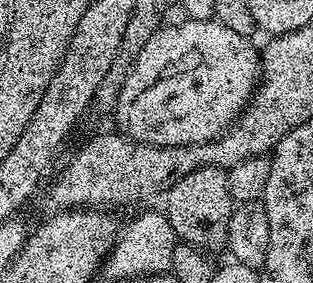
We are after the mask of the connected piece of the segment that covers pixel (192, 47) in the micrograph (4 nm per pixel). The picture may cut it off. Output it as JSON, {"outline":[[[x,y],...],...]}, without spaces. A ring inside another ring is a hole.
{"outline":[[[187,19],[185,24],[174,27],[159,27],[152,38],[144,44],[143,50],[137,55],[137,60],[121,87],[120,98],[117,99],[117,106],[114,108],[112,118],[116,120],[115,127],[121,135],[126,135],[130,140],[138,144],[178,146],[190,144],[203,144],[217,137],[246,107],[247,101],[253,96],[253,91],[260,76],[260,54],[257,47],[254,48],[247,37],[233,33],[233,31],[216,20],[192,20]]]}

